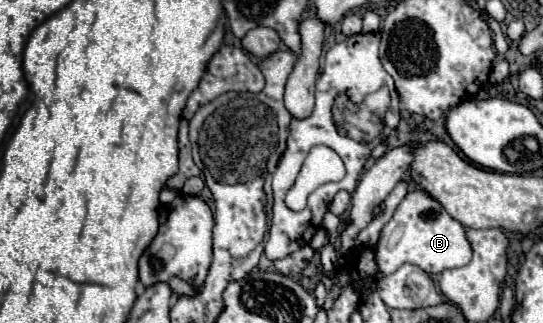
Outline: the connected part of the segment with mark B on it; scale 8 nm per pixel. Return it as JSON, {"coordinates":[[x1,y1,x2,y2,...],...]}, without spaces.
{"coordinates":[[410,190,406,194,406,198,396,208,392,220,382,228,378,244,376,244,376,264,378,264,382,274,392,274,402,264,414,264,414,266,422,268,428,274,440,274,448,268,466,266,470,260,472,260,472,248,466,240,464,226,460,222,456,222,454,218,450,218,450,214,422,190]]}

